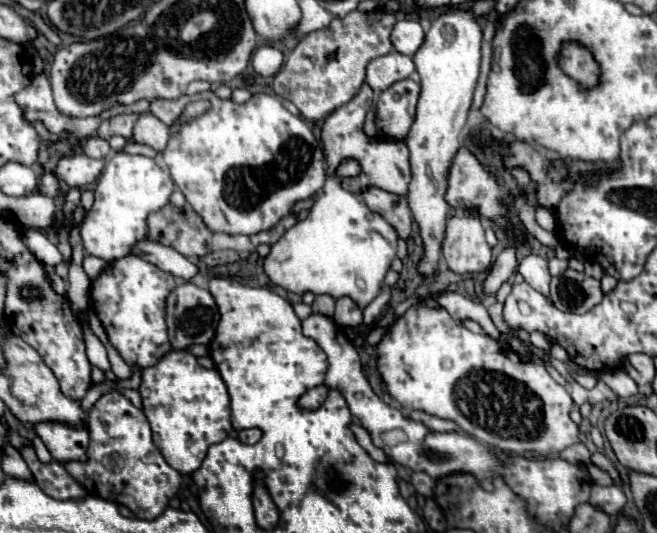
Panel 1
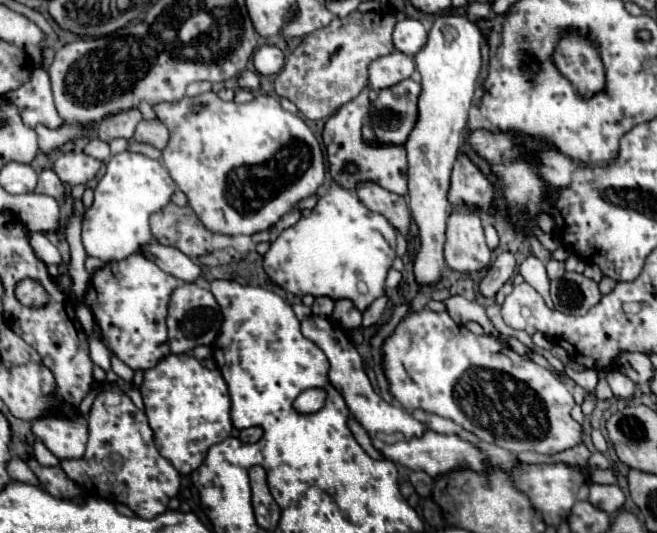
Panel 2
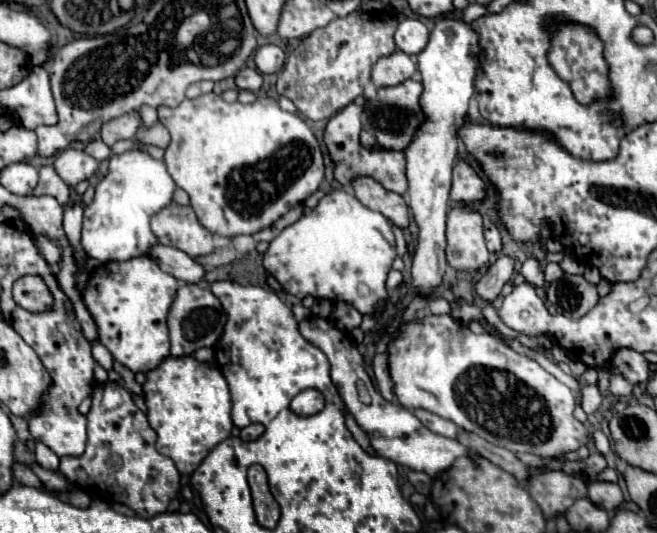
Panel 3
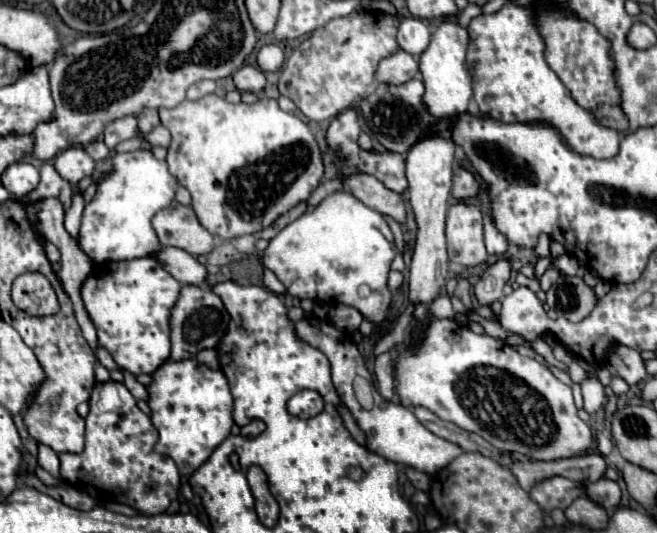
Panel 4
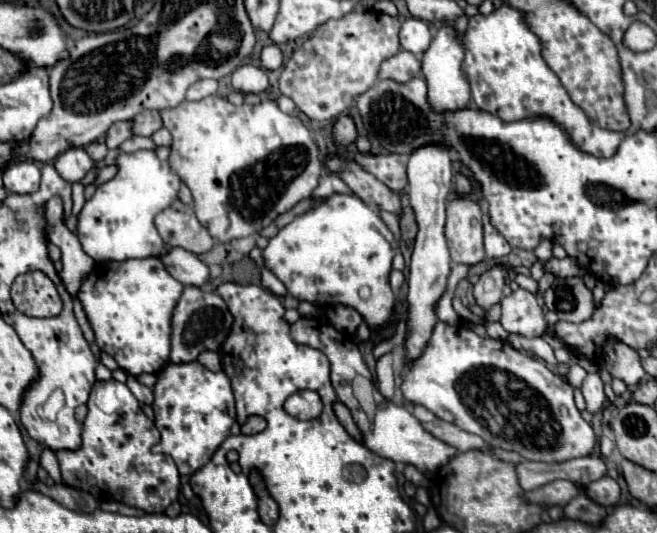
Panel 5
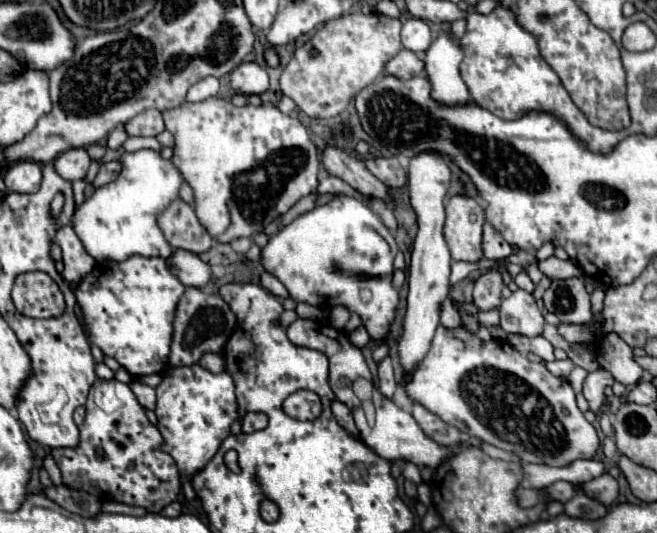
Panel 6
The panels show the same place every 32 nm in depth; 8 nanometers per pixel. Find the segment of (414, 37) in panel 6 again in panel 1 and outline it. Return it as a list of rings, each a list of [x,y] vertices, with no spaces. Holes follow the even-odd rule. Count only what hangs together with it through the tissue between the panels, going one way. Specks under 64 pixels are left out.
[[[400,20],[400,22],[396,22],[390,40],[392,40],[392,46],[396,52],[406,54],[406,56],[414,56],[414,52],[424,42],[424,30],[418,22]]]

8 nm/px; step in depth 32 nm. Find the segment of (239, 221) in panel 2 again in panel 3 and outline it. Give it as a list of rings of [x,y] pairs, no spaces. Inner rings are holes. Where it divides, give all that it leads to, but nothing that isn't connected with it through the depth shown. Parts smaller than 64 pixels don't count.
[[[202,94],[194,100],[186,98],[176,108],[156,108],[158,120],[168,128],[172,140],[164,152],[164,162],[174,182],[188,192],[200,224],[212,234],[240,236],[256,234],[270,228],[290,208],[314,194],[324,180],[324,158],[320,144],[306,122],[282,110],[278,100],[258,96],[252,104],[224,102],[218,94]]]

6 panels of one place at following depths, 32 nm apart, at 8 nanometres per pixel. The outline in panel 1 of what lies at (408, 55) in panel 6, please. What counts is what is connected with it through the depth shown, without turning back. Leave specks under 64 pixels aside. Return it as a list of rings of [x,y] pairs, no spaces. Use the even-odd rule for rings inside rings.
[[[390,52],[384,56],[374,58],[366,68],[366,84],[374,92],[382,92],[384,88],[392,86],[398,80],[404,80],[414,70],[414,62],[410,56],[400,52]]]

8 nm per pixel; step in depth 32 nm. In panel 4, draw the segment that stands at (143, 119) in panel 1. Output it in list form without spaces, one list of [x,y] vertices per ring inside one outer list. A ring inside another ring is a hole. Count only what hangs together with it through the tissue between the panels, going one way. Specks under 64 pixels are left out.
[[[160,124],[160,126],[156,126],[156,128],[152,128],[148,134],[138,134],[140,138],[144,138],[146,142],[150,142],[152,146],[168,146],[170,144],[170,136],[168,136],[168,130]]]

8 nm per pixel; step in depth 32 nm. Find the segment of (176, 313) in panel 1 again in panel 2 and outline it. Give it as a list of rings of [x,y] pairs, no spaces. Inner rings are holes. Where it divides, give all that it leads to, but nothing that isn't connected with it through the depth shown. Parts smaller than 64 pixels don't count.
[[[182,284],[170,296],[166,324],[168,324],[170,348],[174,354],[180,354],[180,352],[190,352],[194,346],[202,346],[202,344],[210,346],[214,342],[214,338],[218,336],[218,330],[222,324],[222,314],[220,314],[218,302],[214,300],[210,290],[198,288],[196,284]]]

